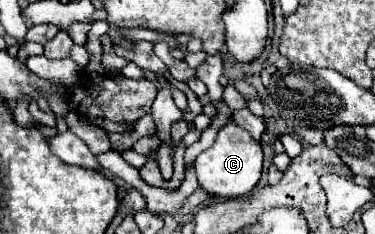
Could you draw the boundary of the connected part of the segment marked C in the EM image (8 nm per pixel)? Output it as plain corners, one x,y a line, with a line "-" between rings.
229,122
219,130
215,144
195,158
195,170
197,170
199,186
203,186
209,194
221,198
245,196
255,188
255,184
261,178
261,170
263,170
261,144
253,140
245,128
237,126
235,122

